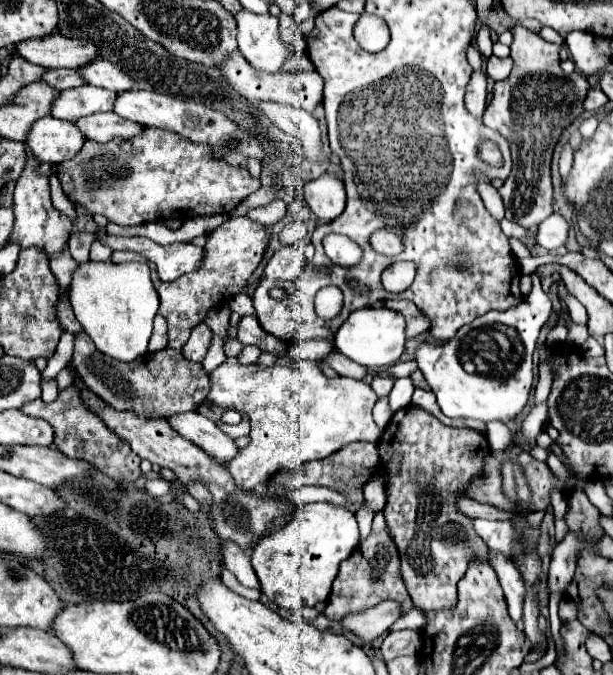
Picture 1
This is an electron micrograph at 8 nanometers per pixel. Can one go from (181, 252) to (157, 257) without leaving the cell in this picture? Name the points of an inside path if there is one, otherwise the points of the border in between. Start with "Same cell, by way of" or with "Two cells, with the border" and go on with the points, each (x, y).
Same cell, by way of (162, 263)

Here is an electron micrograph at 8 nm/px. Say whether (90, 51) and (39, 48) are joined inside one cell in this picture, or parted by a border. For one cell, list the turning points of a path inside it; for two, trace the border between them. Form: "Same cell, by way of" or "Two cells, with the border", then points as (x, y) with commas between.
Same cell, by way of (65, 54)

